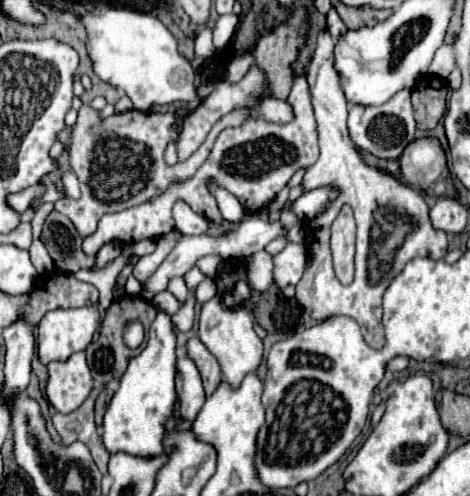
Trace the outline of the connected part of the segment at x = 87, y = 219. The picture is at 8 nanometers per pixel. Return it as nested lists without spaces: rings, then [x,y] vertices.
[[[277,98],[261,100],[253,108],[237,108],[233,112],[225,114],[211,128],[207,140],[199,146],[199,150],[191,158],[169,166],[163,158],[163,152],[169,142],[177,142],[183,120],[191,112],[193,110],[185,110],[183,116],[175,116],[175,114],[157,114],[157,112],[147,114],[147,112],[139,112],[139,110],[129,110],[129,112],[113,114],[109,118],[101,118],[99,110],[95,110],[83,102],[83,106],[77,110],[77,122],[71,128],[71,138],[65,148],[69,154],[71,170],[77,174],[77,178],[81,182],[81,198],[79,200],[61,198],[55,202],[55,210],[65,214],[67,218],[71,218],[71,222],[75,224],[75,228],[81,236],[91,236],[97,230],[97,222],[101,220],[103,214],[121,212],[125,208],[143,204],[143,202],[163,194],[173,182],[189,180],[197,172],[197,168],[207,160],[207,156],[213,148],[213,142],[221,130],[241,126],[249,118],[265,118],[265,120],[277,122],[277,124],[285,124],[293,118],[291,106]]]

